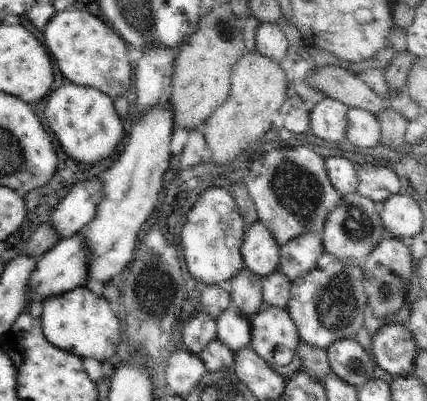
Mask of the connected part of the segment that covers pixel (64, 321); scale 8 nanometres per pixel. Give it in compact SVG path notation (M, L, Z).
M77 286L62 296L48 298L44 302L41 315L44 336L60 350L80 358L94 358L98 362L108 360L114 356L120 342L120 320L116 317L115 310L116 307L103 296Z

